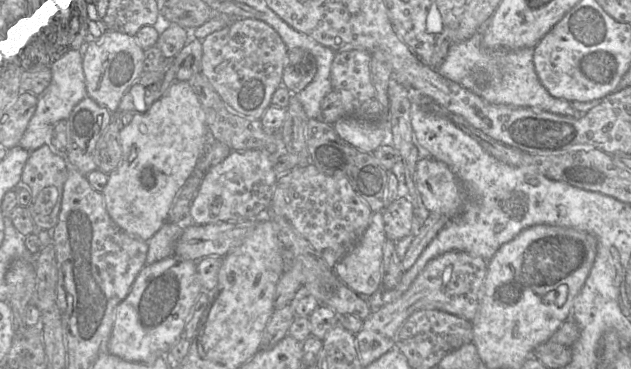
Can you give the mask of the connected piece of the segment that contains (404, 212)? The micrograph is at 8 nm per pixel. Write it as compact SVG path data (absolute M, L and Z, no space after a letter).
M399 196L382 210L387 239L397 242L413 232L414 205L407 196Z

